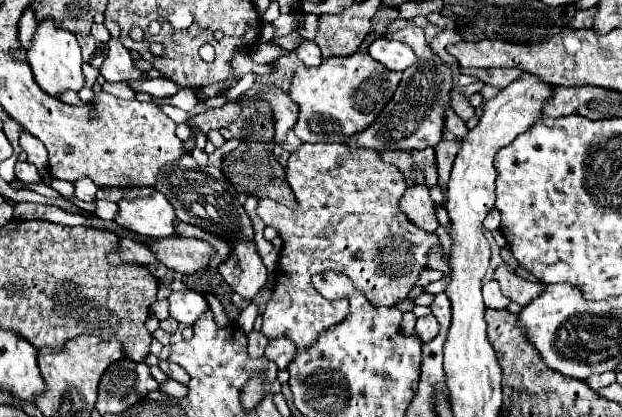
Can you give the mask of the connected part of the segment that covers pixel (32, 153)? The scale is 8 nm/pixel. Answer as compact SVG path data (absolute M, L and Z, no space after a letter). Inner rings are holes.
M22 131L20 133L20 147L28 153L28 161L38 167L40 175L44 175L46 165L48 165L48 153L46 153L46 147L42 145L42 141L38 141L34 135Z

